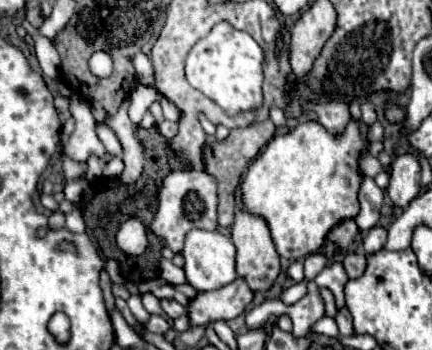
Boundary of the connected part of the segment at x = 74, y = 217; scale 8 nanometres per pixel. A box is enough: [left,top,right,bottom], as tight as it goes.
[65,205,85,233]

